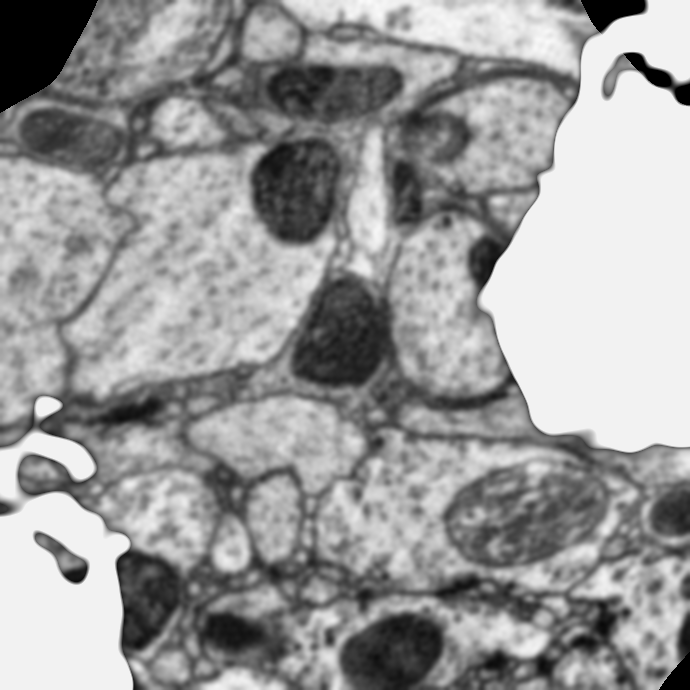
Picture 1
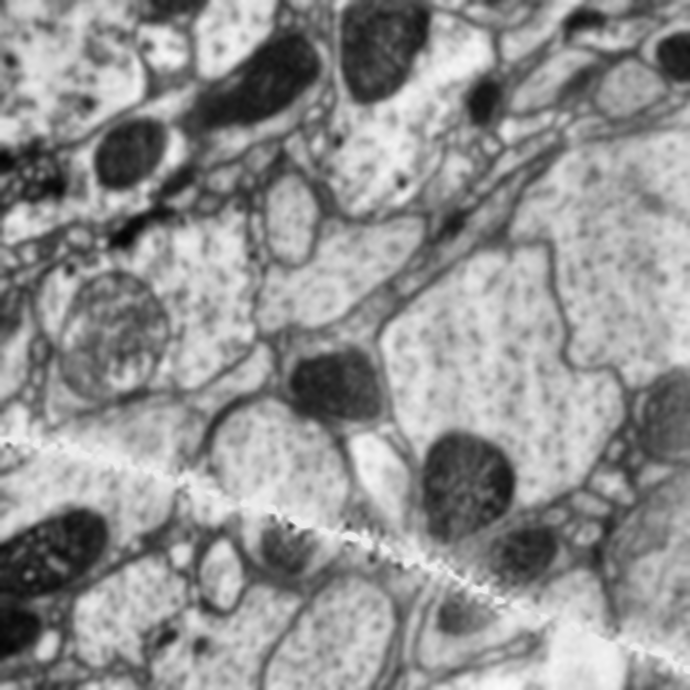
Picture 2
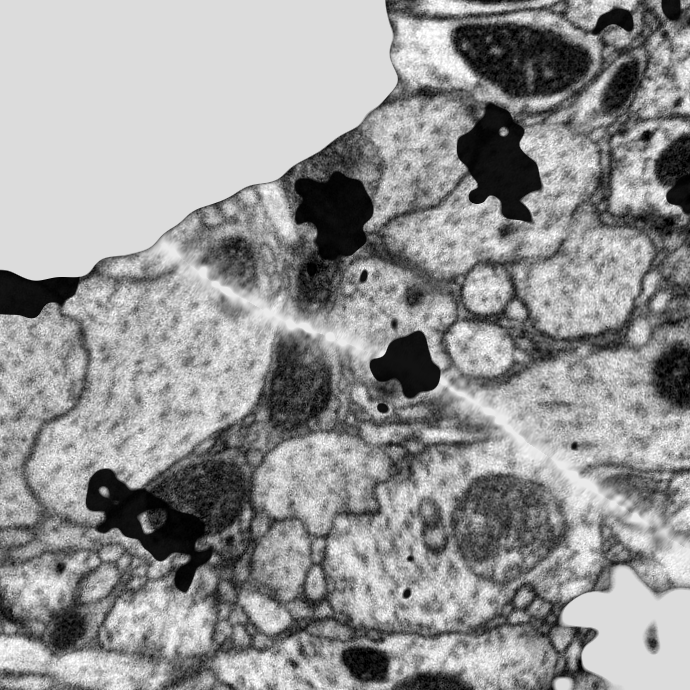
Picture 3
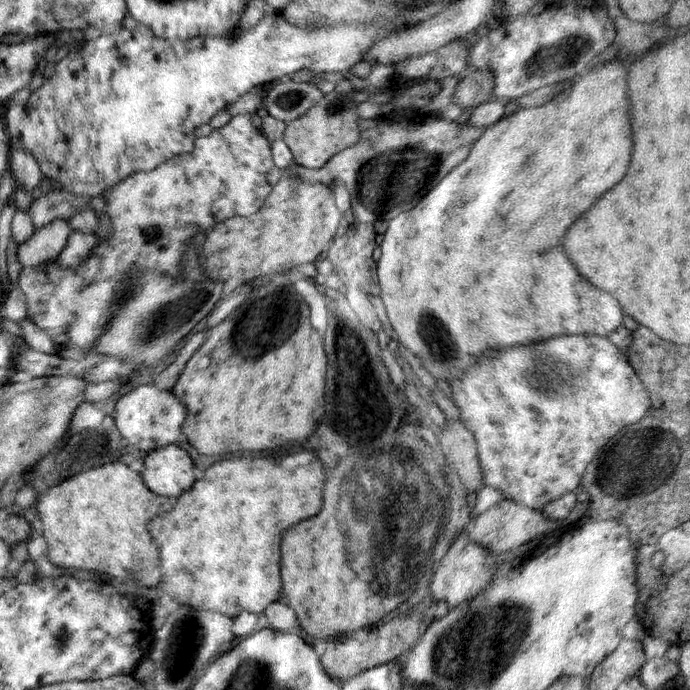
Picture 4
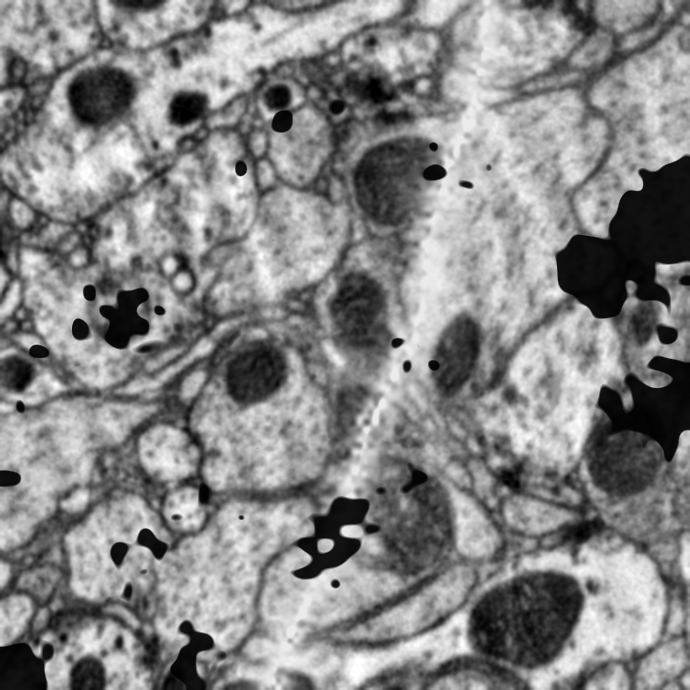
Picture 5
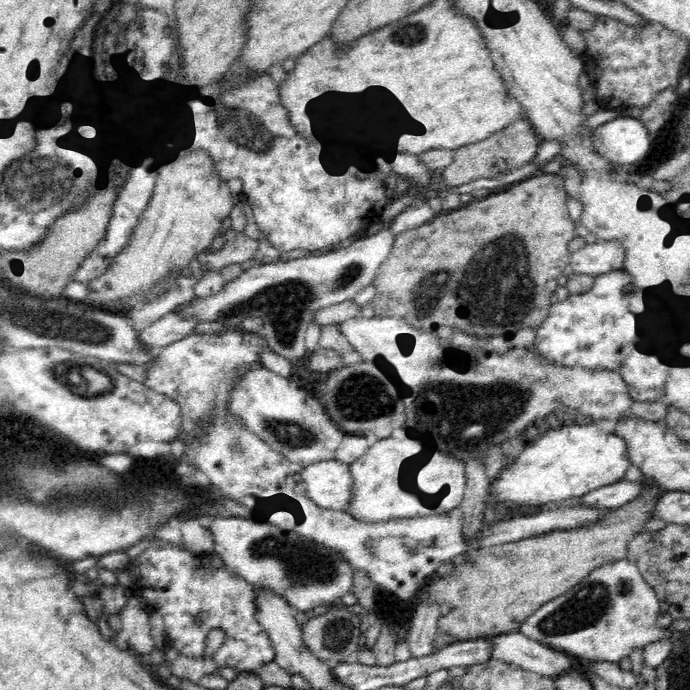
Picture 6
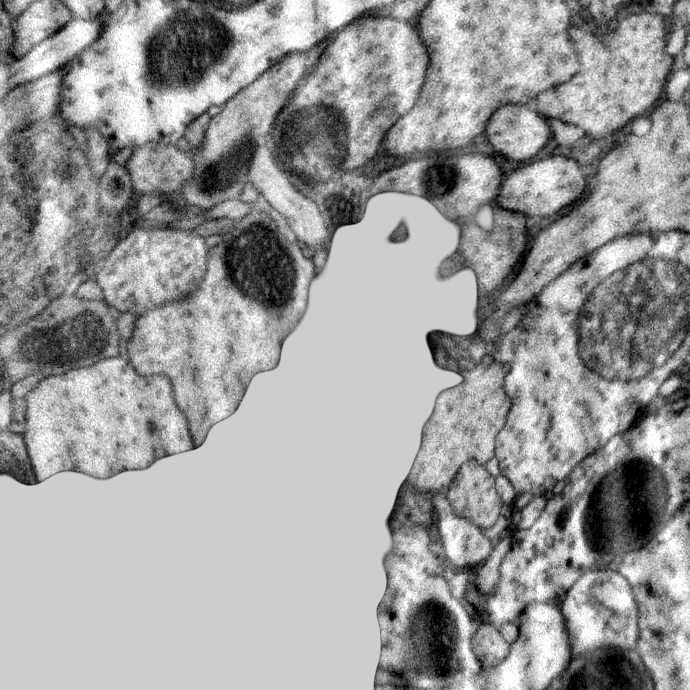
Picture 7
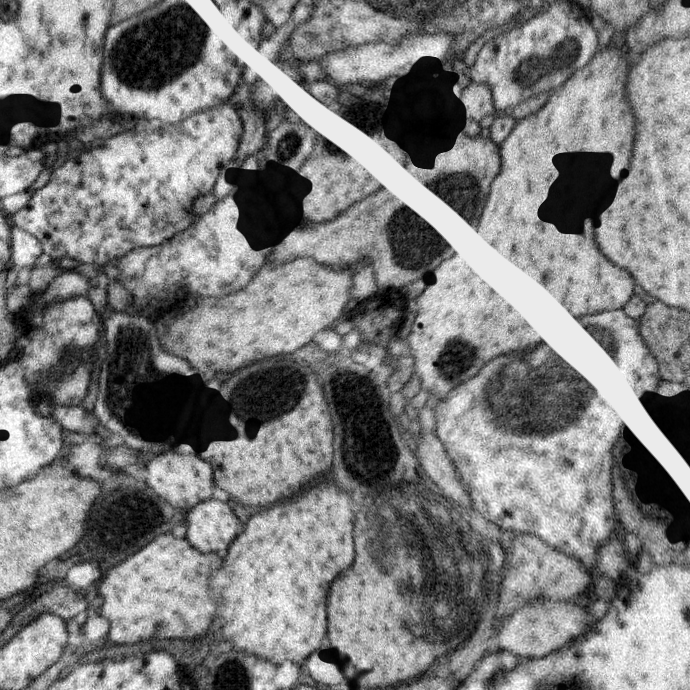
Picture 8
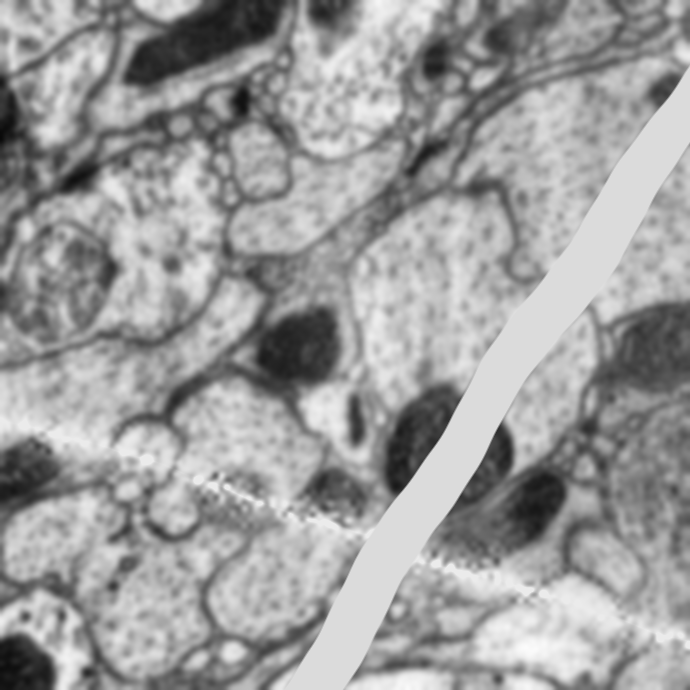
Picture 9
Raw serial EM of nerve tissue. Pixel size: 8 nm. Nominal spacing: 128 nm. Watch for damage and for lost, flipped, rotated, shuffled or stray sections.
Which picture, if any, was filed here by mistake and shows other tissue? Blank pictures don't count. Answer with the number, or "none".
6

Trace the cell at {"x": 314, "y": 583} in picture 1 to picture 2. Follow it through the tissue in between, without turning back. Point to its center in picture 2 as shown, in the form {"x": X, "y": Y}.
{"x": 224, "y": 181}

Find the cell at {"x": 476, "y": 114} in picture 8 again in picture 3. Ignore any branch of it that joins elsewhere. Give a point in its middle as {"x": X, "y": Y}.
{"x": 93, "y": 586}

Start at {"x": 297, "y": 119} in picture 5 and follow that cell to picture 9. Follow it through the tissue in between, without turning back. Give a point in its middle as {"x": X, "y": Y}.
{"x": 260, "y": 157}

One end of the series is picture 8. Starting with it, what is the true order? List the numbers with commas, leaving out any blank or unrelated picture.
8, 4, 5, 3, 7, 1, 2, 9

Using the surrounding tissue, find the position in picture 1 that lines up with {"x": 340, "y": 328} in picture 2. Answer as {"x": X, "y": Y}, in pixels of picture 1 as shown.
{"x": 305, "y": 386}

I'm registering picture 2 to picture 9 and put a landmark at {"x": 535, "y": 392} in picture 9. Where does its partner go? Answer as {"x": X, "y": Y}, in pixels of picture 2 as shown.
{"x": 540, "y": 447}

